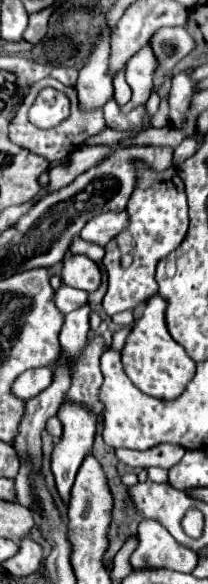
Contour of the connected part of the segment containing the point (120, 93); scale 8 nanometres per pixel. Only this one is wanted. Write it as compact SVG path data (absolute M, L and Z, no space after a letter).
M124 69L118 71L118 75L114 77L114 97L116 97L118 105L128 103L128 99L130 99L130 87L128 87L128 83L126 83Z

